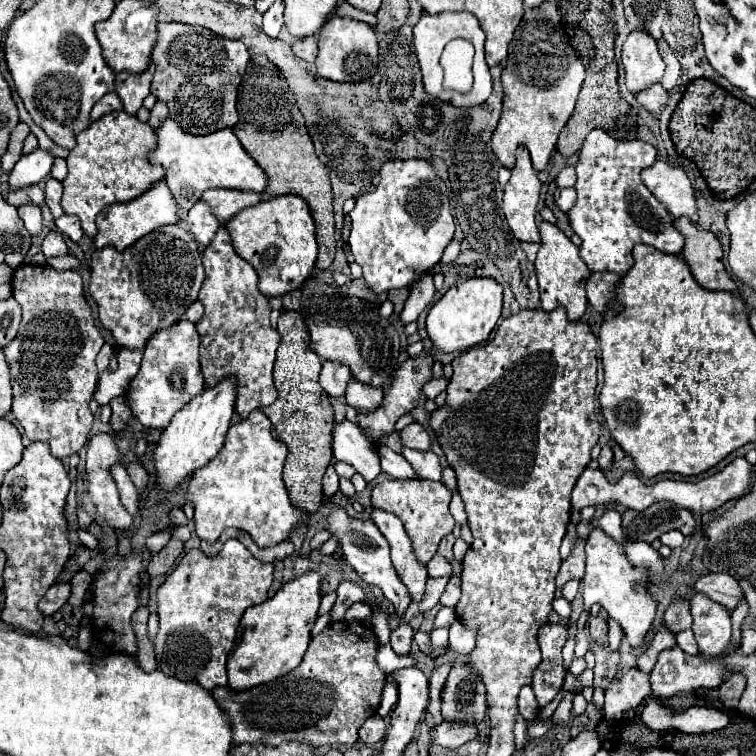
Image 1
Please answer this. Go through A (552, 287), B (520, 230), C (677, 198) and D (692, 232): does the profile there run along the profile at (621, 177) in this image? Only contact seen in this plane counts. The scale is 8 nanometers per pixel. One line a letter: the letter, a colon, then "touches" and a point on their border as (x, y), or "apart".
A: touches (583, 261)
B: apart
C: touches (652, 193)
D: touches (680, 233)

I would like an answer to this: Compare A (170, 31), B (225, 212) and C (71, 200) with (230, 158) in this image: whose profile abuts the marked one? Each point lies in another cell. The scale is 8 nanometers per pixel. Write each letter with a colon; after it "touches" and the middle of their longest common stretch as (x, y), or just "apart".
A: touches (211, 133)
B: touches (230, 190)
C: touches (157, 164)

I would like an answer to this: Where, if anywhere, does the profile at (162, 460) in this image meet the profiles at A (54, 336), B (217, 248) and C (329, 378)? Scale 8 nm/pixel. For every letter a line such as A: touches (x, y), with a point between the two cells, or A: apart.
A: apart
B: touches (237, 387)
C: apart

